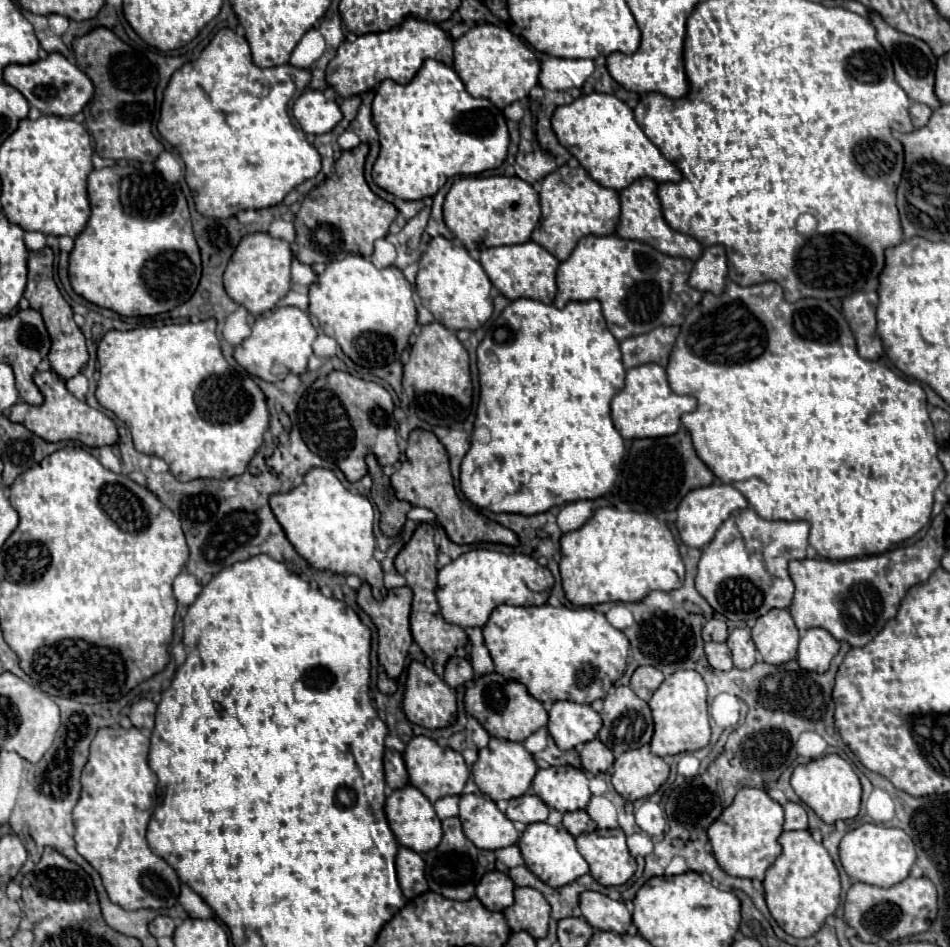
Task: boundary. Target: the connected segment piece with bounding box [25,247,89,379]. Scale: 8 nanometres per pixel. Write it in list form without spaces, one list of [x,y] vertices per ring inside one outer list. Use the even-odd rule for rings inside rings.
[[[45,247],[41,251],[31,251],[27,263],[29,263],[29,281],[27,281],[27,289],[25,289],[25,299],[29,301],[31,309],[41,313],[45,327],[49,331],[49,337],[51,337],[49,363],[61,379],[71,379],[89,361],[89,353],[87,353],[87,345],[85,345],[85,335],[73,321],[73,309],[63,299],[63,295],[59,293],[59,289],[53,281],[53,251],[51,251],[51,247]]]

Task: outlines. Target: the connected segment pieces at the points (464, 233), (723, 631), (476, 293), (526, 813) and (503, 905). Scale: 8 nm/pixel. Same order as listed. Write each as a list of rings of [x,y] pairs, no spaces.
[[[461,177],[451,185],[445,197],[443,217],[453,237],[469,251],[483,251],[499,245],[527,243],[541,219],[541,207],[535,189],[517,177]]]
[[[711,619],[703,627],[703,641],[723,643],[727,639],[727,625],[721,619]]]
[[[431,239],[427,251],[419,261],[417,273],[417,293],[425,309],[429,309],[435,321],[443,323],[453,331],[475,331],[479,329],[493,313],[491,299],[491,281],[483,271],[481,263],[475,261],[465,247],[455,245],[449,239]]]
[[[525,793],[525,795],[509,801],[505,815],[511,821],[521,821],[525,825],[531,825],[531,823],[537,823],[537,821],[547,821],[549,807],[537,795]]]
[[[489,871],[477,885],[477,899],[489,911],[505,911],[515,901],[515,883],[507,873]]]

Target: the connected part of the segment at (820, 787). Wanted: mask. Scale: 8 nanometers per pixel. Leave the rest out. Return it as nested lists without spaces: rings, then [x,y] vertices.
[[[825,755],[805,765],[797,765],[791,775],[791,787],[825,823],[835,823],[837,819],[853,819],[859,813],[861,781],[851,765],[839,755]]]

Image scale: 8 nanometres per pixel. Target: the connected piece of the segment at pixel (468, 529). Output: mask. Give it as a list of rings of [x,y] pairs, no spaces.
[[[423,429],[411,431],[405,457],[407,457],[405,463],[391,475],[391,485],[395,489],[397,499],[409,501],[411,505],[431,509],[435,513],[437,521],[445,527],[445,531],[453,543],[459,543],[459,545],[503,543],[503,545],[511,545],[511,547],[519,545],[519,539],[513,531],[509,531],[507,527],[503,527],[495,521],[489,521],[485,515],[481,515],[479,511],[473,511],[469,505],[465,505],[459,499],[459,495],[453,487],[447,449],[431,431],[423,431]]]

